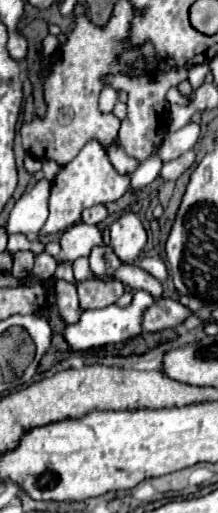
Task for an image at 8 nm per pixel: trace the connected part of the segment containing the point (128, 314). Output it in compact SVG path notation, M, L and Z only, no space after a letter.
M136 291L134 299L130 303L130 307L118 307L118 305L108 305L104 309L86 309L82 311L80 319L76 323L68 323L64 329L64 339L66 343L76 349L76 351L86 351L92 347L102 347L102 345L110 345L110 343L120 343L126 341L130 337L136 337L142 333L142 325L140 325L140 317L146 311L146 307L150 307L154 303L154 297L150 293L144 291Z

